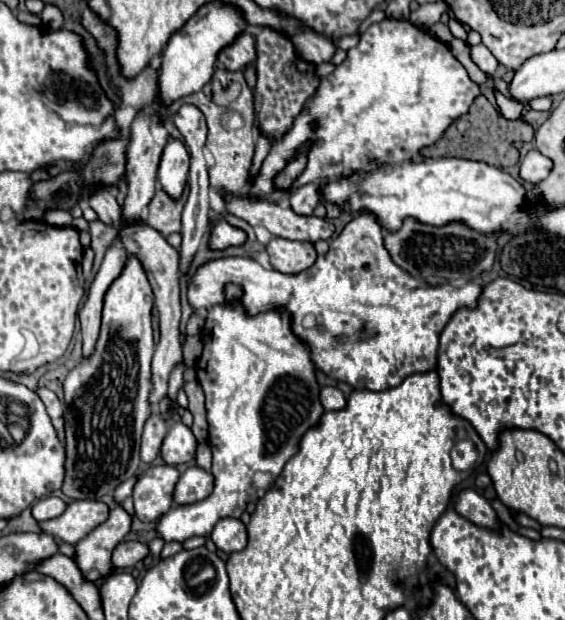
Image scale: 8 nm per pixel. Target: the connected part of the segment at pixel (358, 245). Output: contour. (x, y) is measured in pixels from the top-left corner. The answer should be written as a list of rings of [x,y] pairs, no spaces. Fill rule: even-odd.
[[[361,209],[343,231],[329,241],[329,251],[319,255],[315,265],[299,275],[283,275],[279,271],[263,269],[255,259],[245,257],[219,257],[203,263],[189,281],[187,299],[189,305],[199,309],[209,309],[217,303],[223,303],[225,283],[237,283],[243,287],[243,305],[249,315],[273,309],[275,305],[285,305],[293,313],[293,331],[299,339],[309,343],[311,359],[325,375],[349,383],[355,389],[365,391],[385,391],[403,383],[405,377],[413,373],[427,373],[437,367],[437,343],[439,335],[449,323],[449,319],[463,307],[475,309],[483,287],[479,283],[467,285],[431,285],[423,279],[413,279],[409,273],[401,271],[383,247],[381,225],[369,209]],[[313,315],[317,325],[313,329],[303,327],[303,319]]]

